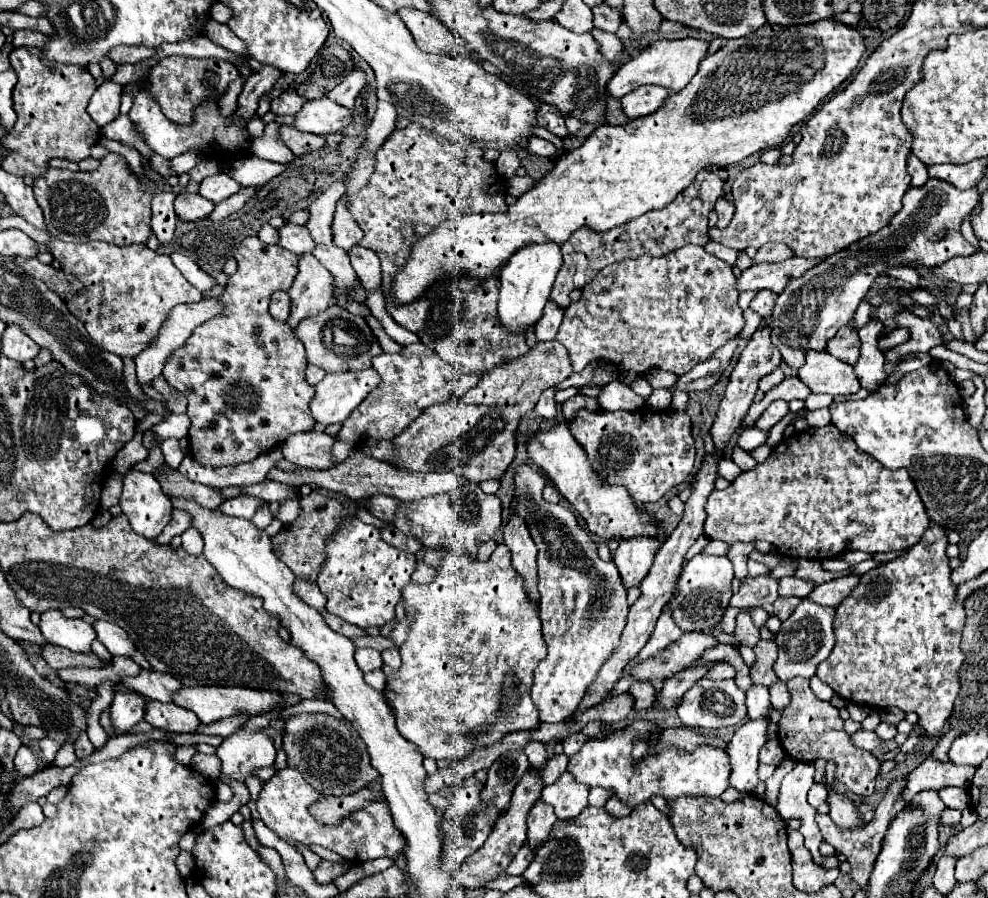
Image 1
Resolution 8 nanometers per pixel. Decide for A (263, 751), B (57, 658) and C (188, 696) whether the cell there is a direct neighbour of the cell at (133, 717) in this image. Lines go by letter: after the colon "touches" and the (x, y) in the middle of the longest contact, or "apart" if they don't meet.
A: apart
B: apart
C: apart

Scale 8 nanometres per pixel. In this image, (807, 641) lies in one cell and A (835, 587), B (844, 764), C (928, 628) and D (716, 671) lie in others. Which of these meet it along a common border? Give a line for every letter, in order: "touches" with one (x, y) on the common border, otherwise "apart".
A: touches (819, 603)
B: touches (796, 676)
C: touches (832, 646)
D: apart

